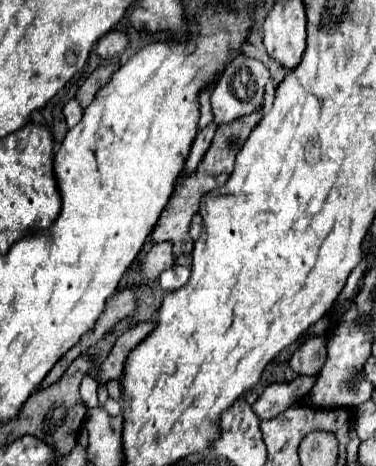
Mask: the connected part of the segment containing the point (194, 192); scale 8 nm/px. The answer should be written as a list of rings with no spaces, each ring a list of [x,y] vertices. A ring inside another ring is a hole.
[[[256,112],[256,114],[244,116],[242,120],[236,120],[236,122],[218,126],[216,136],[214,136],[214,140],[212,140],[212,146],[210,146],[208,152],[204,154],[204,158],[202,158],[202,162],[198,164],[198,168],[196,168],[192,174],[188,174],[188,178],[184,178],[184,180],[176,186],[176,190],[174,190],[174,194],[172,194],[172,198],[170,198],[168,208],[164,210],[164,214],[162,214],[162,218],[158,220],[154,232],[150,234],[152,242],[172,242],[172,252],[174,252],[174,256],[192,252],[194,242],[192,242],[192,238],[190,238],[190,234],[188,234],[188,226],[190,226],[192,216],[198,212],[200,198],[202,198],[204,194],[208,194],[210,190],[224,186],[224,182],[226,182],[228,176],[232,174],[234,156],[236,156],[238,150],[244,146],[244,142],[248,140],[252,128],[260,122],[260,118],[262,118],[262,112]]]

